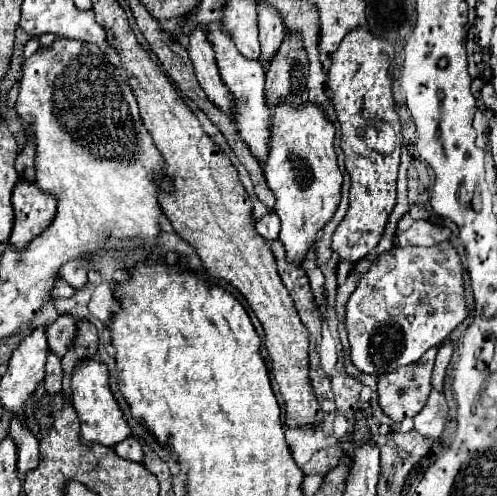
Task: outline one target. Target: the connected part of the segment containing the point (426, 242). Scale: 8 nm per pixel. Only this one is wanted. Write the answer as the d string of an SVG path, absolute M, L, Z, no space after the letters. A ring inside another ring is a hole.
M416 220L398 236L400 246L434 246L450 238L450 230L428 220Z

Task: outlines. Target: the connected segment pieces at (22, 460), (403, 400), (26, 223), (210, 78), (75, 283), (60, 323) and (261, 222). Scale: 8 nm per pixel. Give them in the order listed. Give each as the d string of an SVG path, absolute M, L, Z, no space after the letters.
M12 416L10 438L18 446L18 472L28 472L30 468L38 466L38 440L20 418Z
M430 348L418 362L378 378L380 408L390 420L400 422L406 416L414 418L424 408L432 390L430 376L436 350L438 348Z
M18 182L12 192L14 208L14 228L10 234L10 244L16 250L22 250L32 238L36 238L46 226L50 226L56 204L50 194L42 194L36 182Z
M196 26L188 36L188 56L192 60L196 78L204 92L208 94L210 102L220 106L226 114L230 112L230 94L220 80L218 66L214 60L214 46L208 40L208 30L202 26Z
M78 260L68 262L66 268L62 268L60 276L62 276L62 280L66 280L74 290L82 290L82 288L86 286L86 280L88 280L88 278L86 278L86 268L84 268L84 264L78 262Z
M60 314L52 324L46 326L46 338L50 350L62 358L62 354L68 350L72 338L74 338L76 322L70 314Z
M268 212L264 214L262 218L256 220L256 232L260 236L264 236L266 240L274 240L278 238L278 232L280 232L280 220L276 218L274 212Z

